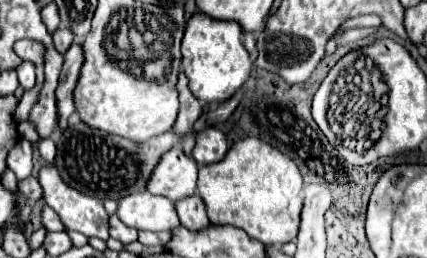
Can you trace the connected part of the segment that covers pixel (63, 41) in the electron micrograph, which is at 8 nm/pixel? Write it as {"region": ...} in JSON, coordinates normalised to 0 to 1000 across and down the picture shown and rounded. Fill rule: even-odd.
{"region":[[[131,109],[131,124],[122,124],[126,147],[126,178],[136,186],[136,202],[155,202],[164,186],[164,171],[173,163],[173,132],[169,116],[150,116],[150,109]]]}

